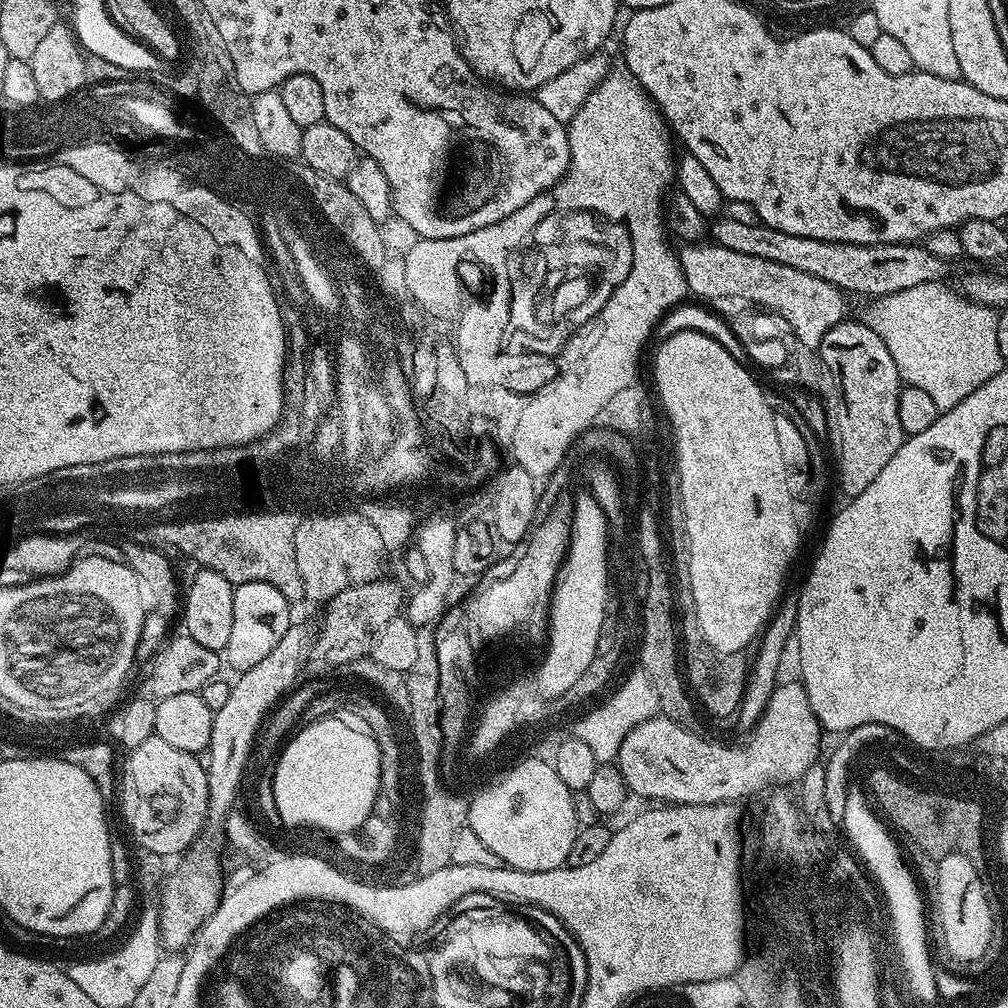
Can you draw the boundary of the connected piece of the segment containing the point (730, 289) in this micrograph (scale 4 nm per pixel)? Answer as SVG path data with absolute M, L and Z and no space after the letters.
M715 242L685 243L679 249L678 255L682 266L681 277L693 297L701 296L700 300L704 302L722 298L746 298L750 304L758 304L761 308L786 318L794 334L798 334L800 341L811 348L819 349L826 330L838 326L846 319L845 293L830 282L822 282L822 278L814 278L814 274L802 274L802 270L794 270L794 266L778 266L778 262L766 262L766 258L753 258L751 254L738 254L734 250L726 250Z

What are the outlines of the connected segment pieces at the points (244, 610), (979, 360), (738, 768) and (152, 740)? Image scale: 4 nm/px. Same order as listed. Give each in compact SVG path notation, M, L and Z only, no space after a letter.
M246 582L233 587L234 594L234 627L230 630L230 642L226 642L222 653L225 665L233 668L233 673L239 674L250 670L284 637L286 630L293 628L293 605L282 594L282 590L274 590L270 582Z
M944 282L910 286L910 290L898 290L889 296L877 296L868 308L866 322L882 342L886 342L886 350L890 350L890 358L894 358L894 366L898 366L901 381L907 387L923 390L934 401L941 412L949 412L958 402L970 398L978 386L990 382L994 374L1005 367L1006 361L998 350L997 313L991 308L975 304L961 296L955 287L947 288Z
M777 683L760 720L747 737L749 740L741 748L727 748L716 740L707 740L704 734L686 730L663 714L642 722L626 734L615 758L629 793L668 806L726 804L767 784L792 786L803 781L806 770L817 767L822 729L803 683L795 683Z
M156 735L146 738L142 746L131 749L127 753L128 761L123 761L122 775L118 780L120 792L120 812L124 815L123 823L130 833L131 839L136 839L139 847L153 851L165 858L184 852L196 840L196 835L206 828L208 819L208 773L205 765L200 764L193 753L177 750L170 742L162 742Z

